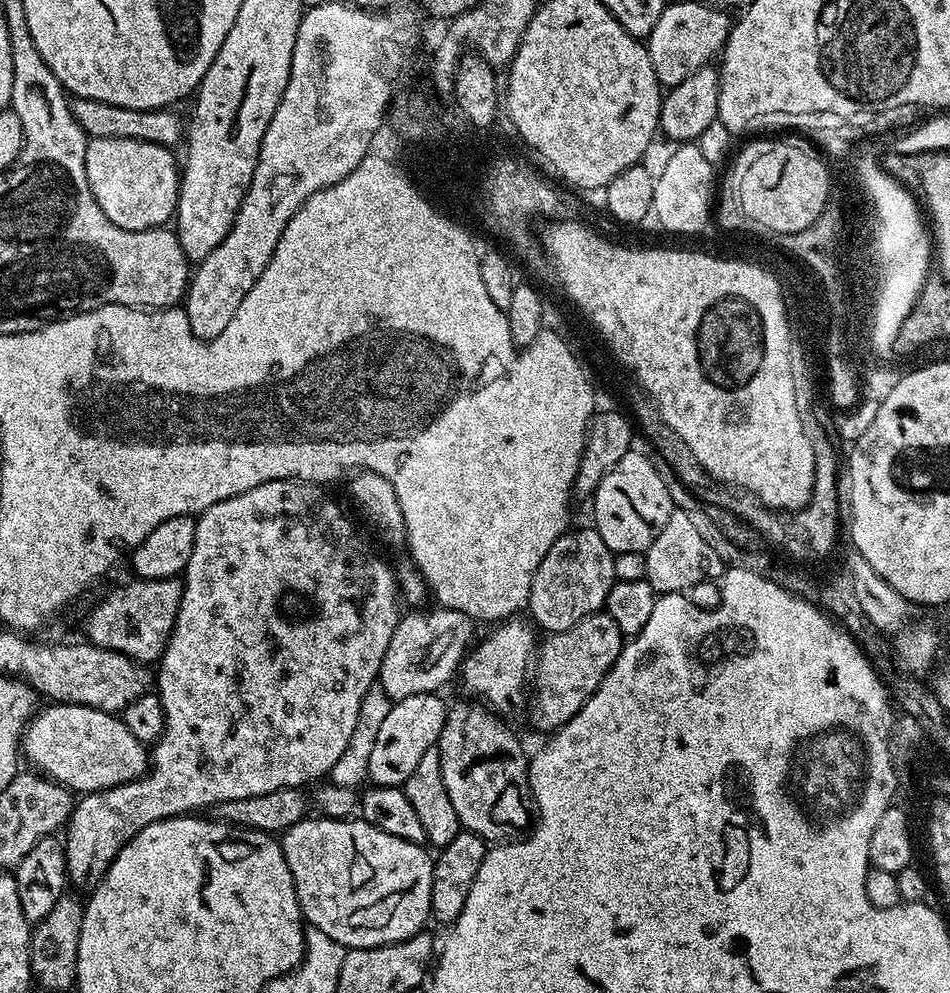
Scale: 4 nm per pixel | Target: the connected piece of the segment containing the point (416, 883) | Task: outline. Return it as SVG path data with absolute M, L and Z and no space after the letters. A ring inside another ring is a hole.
M305 818L294 822L279 837L280 849L286 858L286 866L290 866L290 874L296 883L296 897L300 903L300 915L311 927L322 930L322 934L327 934L329 938L334 938L334 942L341 944L346 950L349 948L377 948L383 944L397 944L406 938L416 936L425 927L424 923L429 923L432 907L430 906L430 882L432 881L433 857L429 849L423 843L415 844L413 841L407 841L406 838L395 837L394 834L388 834L378 826L368 824L361 818L347 819L329 819Z

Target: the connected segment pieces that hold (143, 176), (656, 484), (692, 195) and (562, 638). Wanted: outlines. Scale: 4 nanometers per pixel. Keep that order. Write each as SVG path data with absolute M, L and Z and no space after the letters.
M132 137L89 139L86 150L86 178L98 206L102 206L102 214L106 214L106 218L110 218L114 226L122 226L122 230L150 230L165 227L173 219L176 199L180 197L181 173L178 171L177 157L175 160L172 153L171 147L135 140Z
M629 450L622 462L602 478L590 500L596 532L614 554L626 550L647 552L654 538L662 534L662 526L670 522L670 514L674 511L669 491L659 478L657 465L636 451Z
M684 142L675 148L677 149L669 156L661 172L657 173L652 212L666 231L674 234L694 234L709 225L708 217L712 213L710 194L712 192L713 195L714 192L714 166L697 143Z
M604 610L595 612L593 616L587 616L582 622L570 626L570 630L545 635L535 653L534 671L530 676L530 703L527 705L529 722L538 731L544 732L543 734L551 734L566 722L570 722L570 718L574 718L574 714L578 714L581 706L588 701L590 694L598 690L602 678L606 678L610 666L614 666L625 643L626 638L618 630L618 622L614 622L614 618L610 618Z

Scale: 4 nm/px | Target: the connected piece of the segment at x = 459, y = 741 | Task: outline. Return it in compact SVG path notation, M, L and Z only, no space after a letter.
M463 699L447 709L438 743L446 794L450 794L463 831L478 834L486 842L515 841L529 831L534 820L534 801L528 789L529 753L524 753L519 738L493 709L475 699Z

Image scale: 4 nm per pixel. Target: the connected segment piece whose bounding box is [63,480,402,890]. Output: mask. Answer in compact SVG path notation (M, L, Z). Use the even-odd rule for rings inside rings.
M275 480L274 482L266 482L254 486L250 490L246 490L237 496L226 498L222 502L218 502L214 506L210 506L205 512L199 513L196 520L196 534L194 540L194 554L190 554L190 562L183 570L182 583L184 585L184 593L182 594L182 602L180 609L176 615L176 621L172 627L172 633L168 635L168 645L164 648L164 655L158 661L158 695L162 706L164 707L164 733L160 739L156 741L150 752L150 767L144 775L139 776L136 780L131 780L125 784L119 784L113 788L107 788L101 792L90 792L81 795L75 801L72 814L68 817L66 825L66 833L63 837L64 853L66 854L66 862L68 863L68 878L74 885L77 884L85 890L91 889L100 883L100 879L104 877L104 873L108 871L109 866L114 862L114 858L118 858L118 854L133 840L140 831L146 826L150 826L159 820L168 820L171 816L183 816L185 814L197 813L200 809L209 806L215 806L222 802L228 802L234 798L254 798L254 794L270 794L270 790L278 790L279 788L300 788L304 786L307 780L311 782L319 781L321 778L327 777L331 768L342 752L346 750L346 746L350 743L350 736L354 732L354 726L357 725L358 712L362 707L363 696L370 688L377 683L380 667L382 666L382 658L386 655L386 650L390 644L390 638L394 635L395 627L398 626L402 617L402 597L398 591L398 576L392 568L360 537L358 529L352 525L352 520L346 513L340 509L340 504L332 496L327 496L325 489L318 484L308 484L305 480Z

